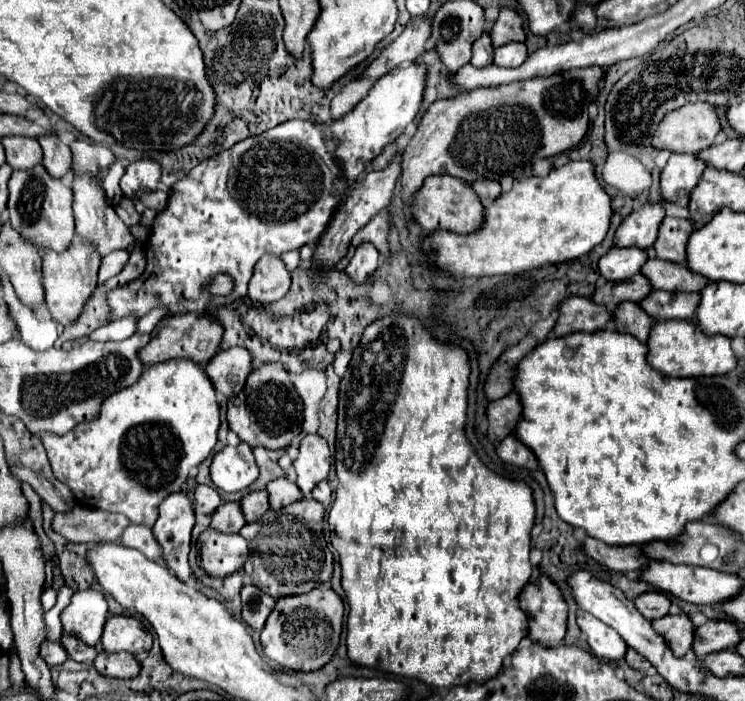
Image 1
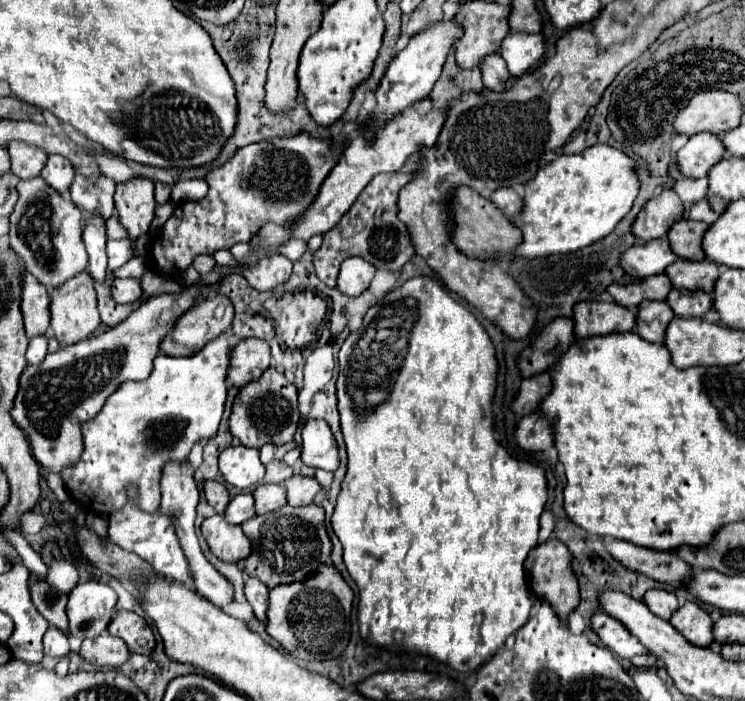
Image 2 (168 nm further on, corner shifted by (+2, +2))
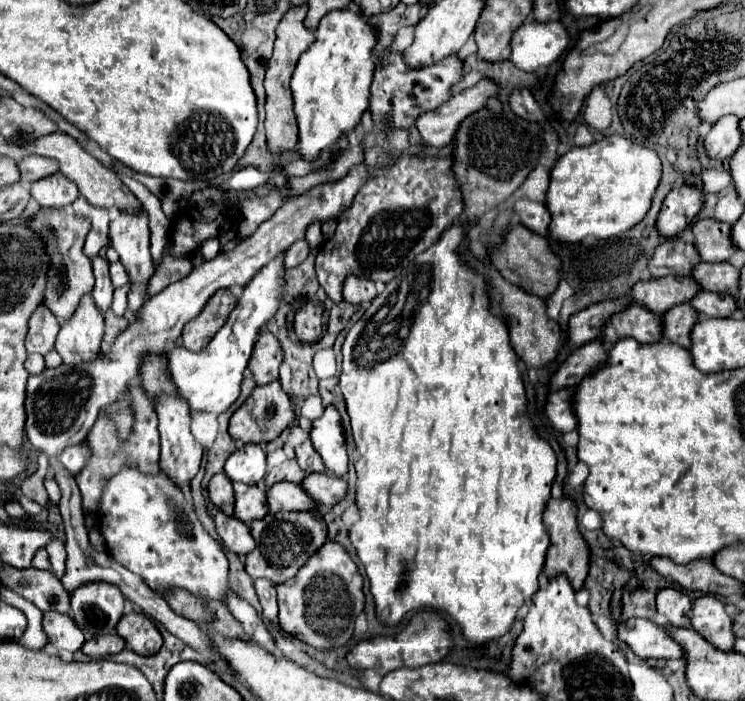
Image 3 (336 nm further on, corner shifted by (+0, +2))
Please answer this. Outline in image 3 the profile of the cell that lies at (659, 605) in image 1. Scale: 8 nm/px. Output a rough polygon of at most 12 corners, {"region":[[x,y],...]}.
{"region":[[677,588],[657,594],[657,612],[691,628],[691,598]]}

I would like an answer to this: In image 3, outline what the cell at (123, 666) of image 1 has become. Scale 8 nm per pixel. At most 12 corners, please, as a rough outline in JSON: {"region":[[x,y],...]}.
{"region":[[101,634],[81,650],[91,658],[107,658],[125,648],[123,638]]}

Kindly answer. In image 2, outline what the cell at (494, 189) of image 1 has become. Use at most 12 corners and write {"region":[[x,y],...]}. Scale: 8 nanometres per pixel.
{"region":[[511,188],[491,192],[491,200],[505,216],[523,208]]}

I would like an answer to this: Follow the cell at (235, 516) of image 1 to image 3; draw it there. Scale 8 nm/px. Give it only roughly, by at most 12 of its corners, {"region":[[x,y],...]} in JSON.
{"region":[[249,486],[235,500],[235,516],[247,524],[263,518],[267,496]]}

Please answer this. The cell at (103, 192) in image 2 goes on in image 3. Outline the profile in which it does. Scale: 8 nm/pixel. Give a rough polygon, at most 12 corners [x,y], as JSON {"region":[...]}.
{"region":[[75,200],[77,216],[91,220],[83,252],[93,260],[109,242],[109,212]]}

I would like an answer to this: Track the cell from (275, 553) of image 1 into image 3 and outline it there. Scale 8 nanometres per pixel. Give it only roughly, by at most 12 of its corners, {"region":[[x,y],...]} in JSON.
{"region":[[319,512],[251,524],[251,578],[281,584],[327,542]]}

